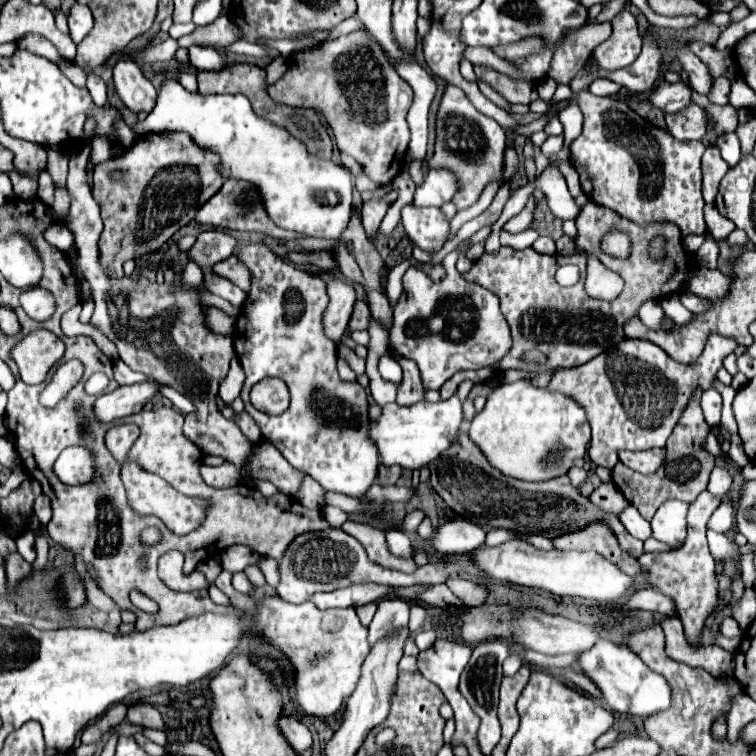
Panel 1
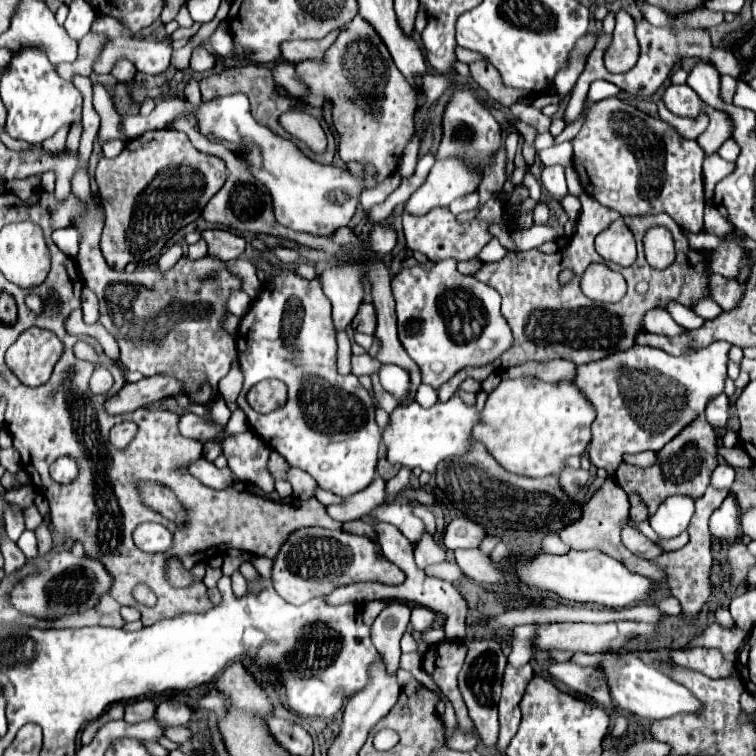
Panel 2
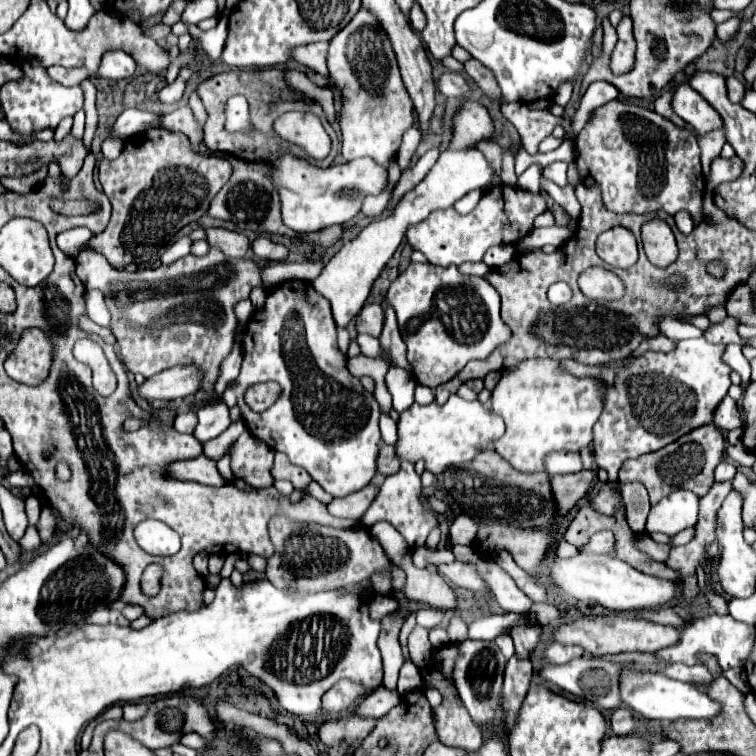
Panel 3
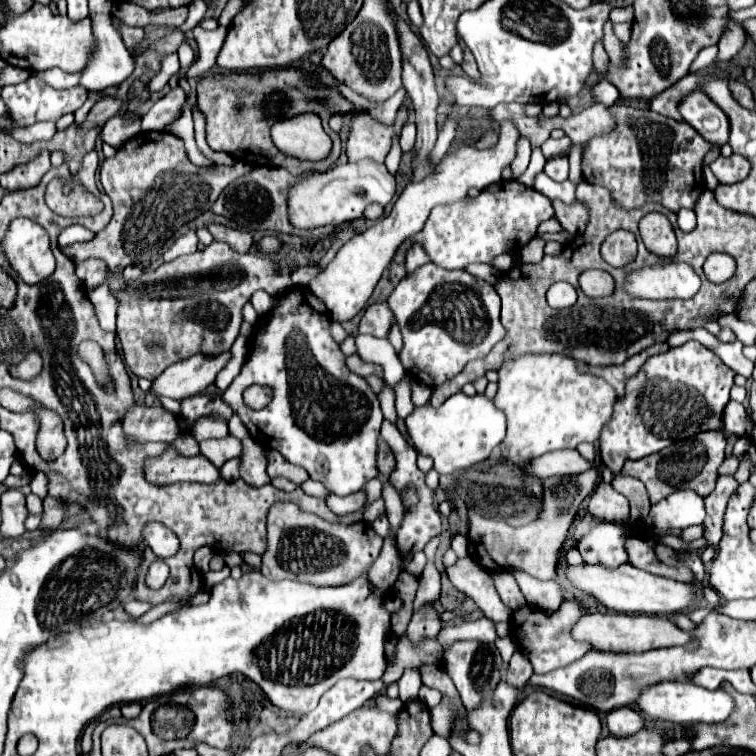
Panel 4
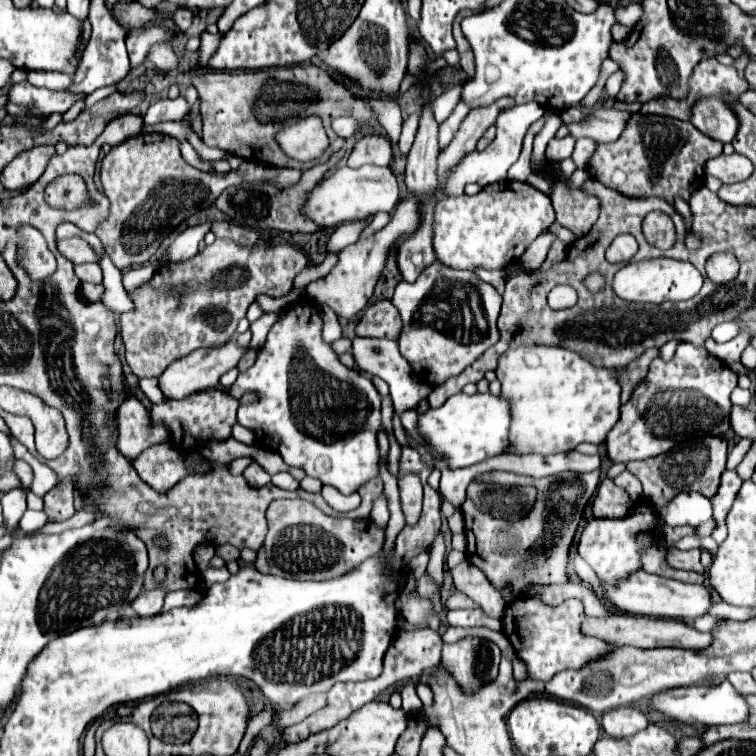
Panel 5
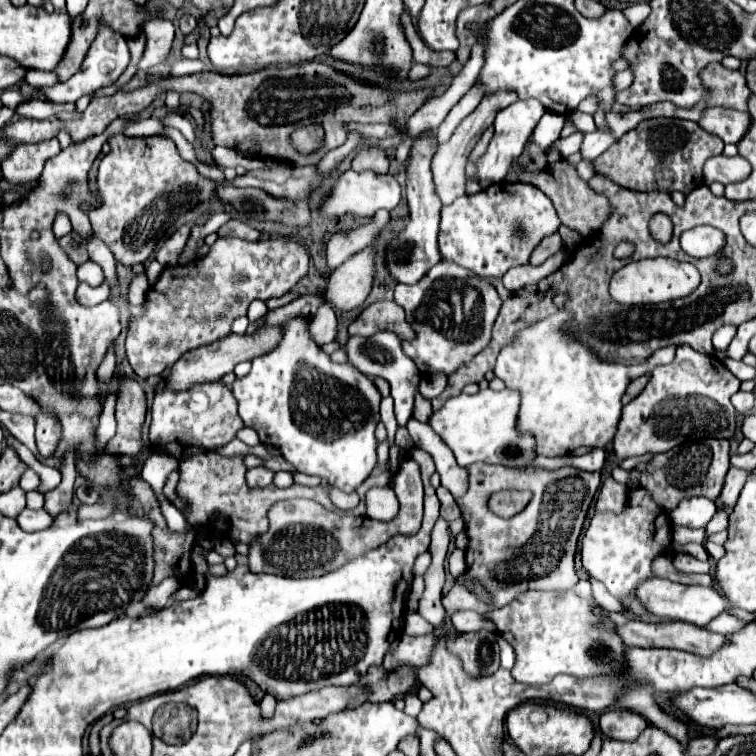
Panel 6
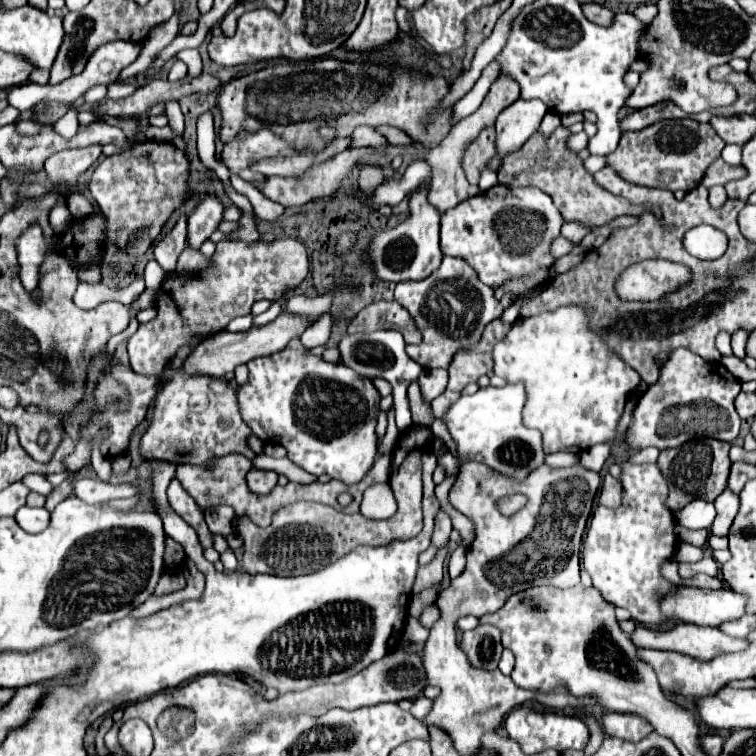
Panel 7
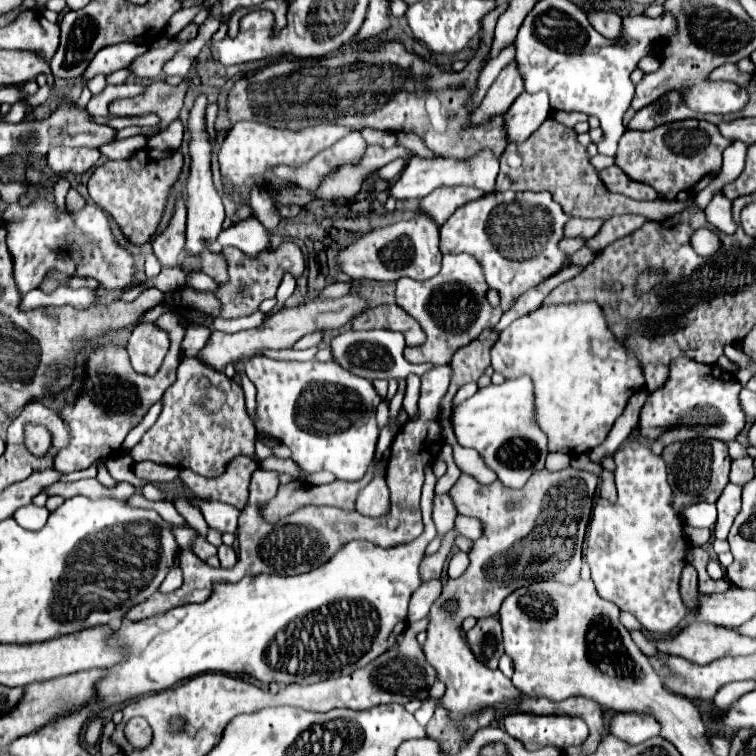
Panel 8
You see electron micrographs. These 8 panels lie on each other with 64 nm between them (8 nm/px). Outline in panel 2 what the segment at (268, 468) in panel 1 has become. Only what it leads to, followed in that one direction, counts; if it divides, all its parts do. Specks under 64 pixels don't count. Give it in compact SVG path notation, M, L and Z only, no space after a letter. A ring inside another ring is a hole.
M272 450L272 456L270 456L270 460L268 460L268 468L270 468L274 480L286 480L288 464L286 464L286 460L284 460L278 452L274 452L274 450Z

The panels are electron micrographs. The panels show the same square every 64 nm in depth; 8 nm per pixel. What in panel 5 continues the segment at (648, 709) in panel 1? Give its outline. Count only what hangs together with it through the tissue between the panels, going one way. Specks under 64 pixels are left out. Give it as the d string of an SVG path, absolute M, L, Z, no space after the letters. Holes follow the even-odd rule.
M724 680L718 686L684 686L660 692L652 698L652 706L686 724L704 724L704 726L738 724L748 720L750 716L750 706L746 702L746 696L736 692L736 688L728 680Z

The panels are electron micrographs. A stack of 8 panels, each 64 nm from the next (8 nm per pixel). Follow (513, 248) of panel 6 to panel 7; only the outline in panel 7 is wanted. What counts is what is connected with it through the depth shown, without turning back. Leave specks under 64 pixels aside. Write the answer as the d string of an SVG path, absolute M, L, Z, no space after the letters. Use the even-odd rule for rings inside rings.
M498 184L444 212L440 222L440 248L442 254L468 260L484 284L504 286L506 280L532 276L556 264L556 258L550 254L550 244L560 236L562 224L560 210L542 190L504 188Z

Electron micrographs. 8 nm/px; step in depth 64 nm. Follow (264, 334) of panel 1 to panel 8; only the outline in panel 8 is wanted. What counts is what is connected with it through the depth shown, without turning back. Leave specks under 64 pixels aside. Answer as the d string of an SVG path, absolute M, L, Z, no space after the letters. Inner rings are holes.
M262 356L250 358L250 360L246 362L246 374L248 374L248 378L254 382L254 386L256 386L256 390L258 390L258 396L256 396L258 422L256 422L256 428L268 432L272 438L276 438L276 440L280 440L282 444L286 444L286 446L292 450L292 460L294 460L304 472L328 470L328 472L332 472L332 474L334 474L336 478L340 478L340 480L360 480L360 478L366 474L368 466L372 464L374 448L376 448L376 440L378 440L378 426L376 426L376 416L374 416L374 412L376 412L376 406L378 406L380 400L382 400L382 398L376 394L376 390L374 390L374 386L372 386L370 380L364 380L364 378L360 378L360 376L352 376L352 372L340 368L334 360L330 360L330 362L316 362L316 360L312 360L312 362L278 362L278 360L270 360L270 358L262 358Z

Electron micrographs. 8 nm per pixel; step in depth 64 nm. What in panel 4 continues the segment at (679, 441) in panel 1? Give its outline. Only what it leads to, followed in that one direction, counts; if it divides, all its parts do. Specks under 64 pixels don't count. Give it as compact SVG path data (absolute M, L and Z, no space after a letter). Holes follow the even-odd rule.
M702 432L686 442L676 442L664 448L662 452L650 454L642 460L628 460L620 474L628 474L642 480L650 500L666 498L680 488L690 488L700 496L708 496L716 486L718 468L724 462L724 448L726 448L726 438L722 432Z

